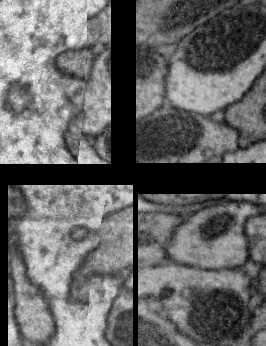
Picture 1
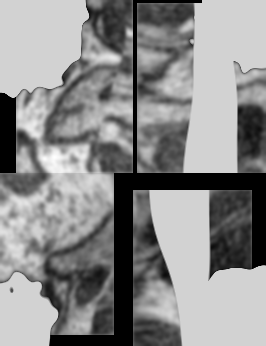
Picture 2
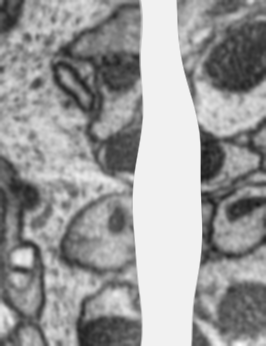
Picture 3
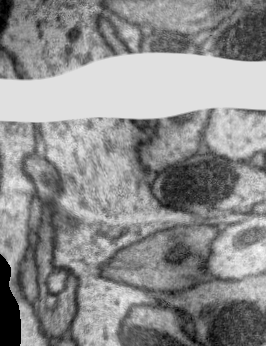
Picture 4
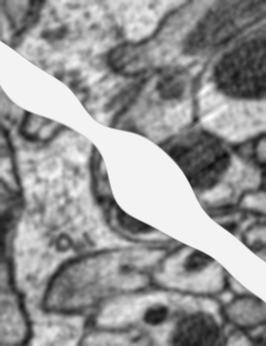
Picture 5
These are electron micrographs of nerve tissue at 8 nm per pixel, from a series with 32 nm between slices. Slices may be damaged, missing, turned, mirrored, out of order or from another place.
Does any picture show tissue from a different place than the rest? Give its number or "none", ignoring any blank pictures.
none

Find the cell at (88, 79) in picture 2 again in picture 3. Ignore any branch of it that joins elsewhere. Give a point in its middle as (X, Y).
(115, 228)

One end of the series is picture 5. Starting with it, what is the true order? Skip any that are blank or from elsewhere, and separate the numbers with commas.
5, 1, 2, 4, 3

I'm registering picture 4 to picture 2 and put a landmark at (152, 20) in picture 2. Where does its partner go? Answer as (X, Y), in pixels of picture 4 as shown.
(199, 199)

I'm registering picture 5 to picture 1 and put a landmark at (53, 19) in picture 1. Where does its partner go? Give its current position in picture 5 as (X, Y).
(116, 10)

